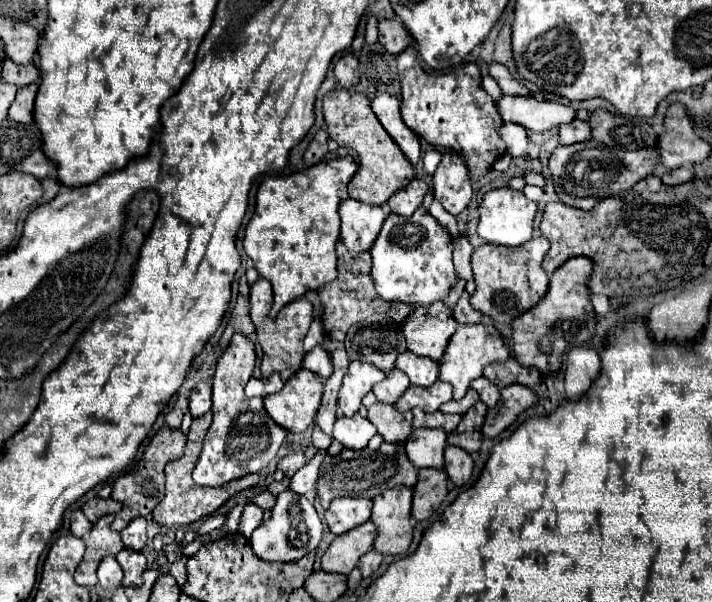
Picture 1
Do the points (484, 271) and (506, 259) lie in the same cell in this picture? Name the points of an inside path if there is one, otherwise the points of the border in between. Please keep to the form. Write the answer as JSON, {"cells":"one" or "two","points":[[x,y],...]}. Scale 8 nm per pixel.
{"cells":"one","points":[[490,259]]}

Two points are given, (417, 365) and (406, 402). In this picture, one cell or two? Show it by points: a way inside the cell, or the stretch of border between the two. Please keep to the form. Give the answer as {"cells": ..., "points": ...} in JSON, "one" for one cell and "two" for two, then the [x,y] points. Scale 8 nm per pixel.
{"cells":"two","points":[[411,385],[430,387],[432,384],[435,384],[439,379]]}

